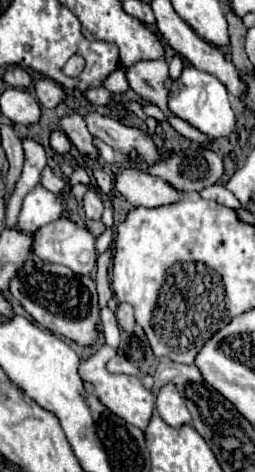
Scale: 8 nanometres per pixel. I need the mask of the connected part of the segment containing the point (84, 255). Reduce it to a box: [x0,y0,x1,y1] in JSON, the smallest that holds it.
[33,219,95,275]

